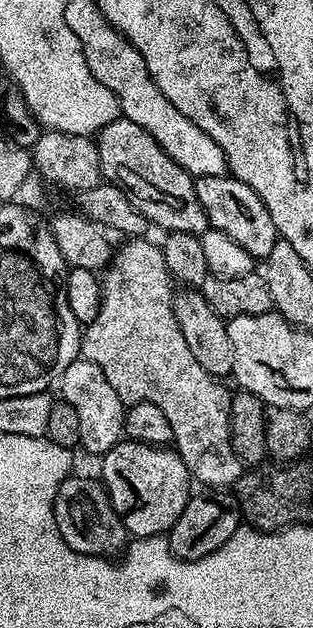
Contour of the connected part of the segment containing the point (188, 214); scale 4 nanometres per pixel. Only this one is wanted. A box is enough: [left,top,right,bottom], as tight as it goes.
[95,115,207,235]

